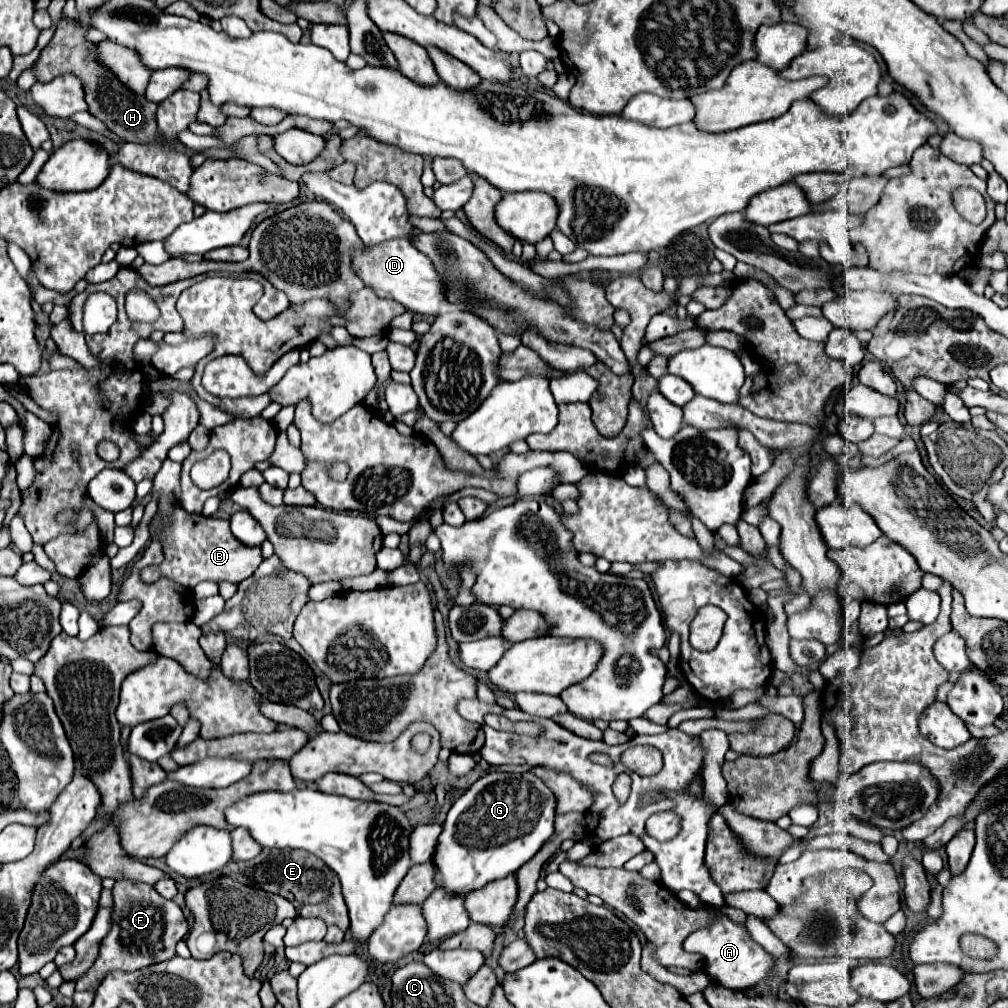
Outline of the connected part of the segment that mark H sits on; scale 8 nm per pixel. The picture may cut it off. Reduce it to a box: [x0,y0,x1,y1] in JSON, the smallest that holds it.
[35,19,157,141]

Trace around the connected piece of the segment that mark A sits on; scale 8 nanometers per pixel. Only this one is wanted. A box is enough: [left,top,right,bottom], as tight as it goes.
[685,909,773,991]

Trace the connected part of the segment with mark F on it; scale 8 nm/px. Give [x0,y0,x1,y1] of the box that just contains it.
[77,879,189,991]

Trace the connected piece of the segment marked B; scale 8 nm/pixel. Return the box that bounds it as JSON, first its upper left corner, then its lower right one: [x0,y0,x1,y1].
[141,509,263,587]

